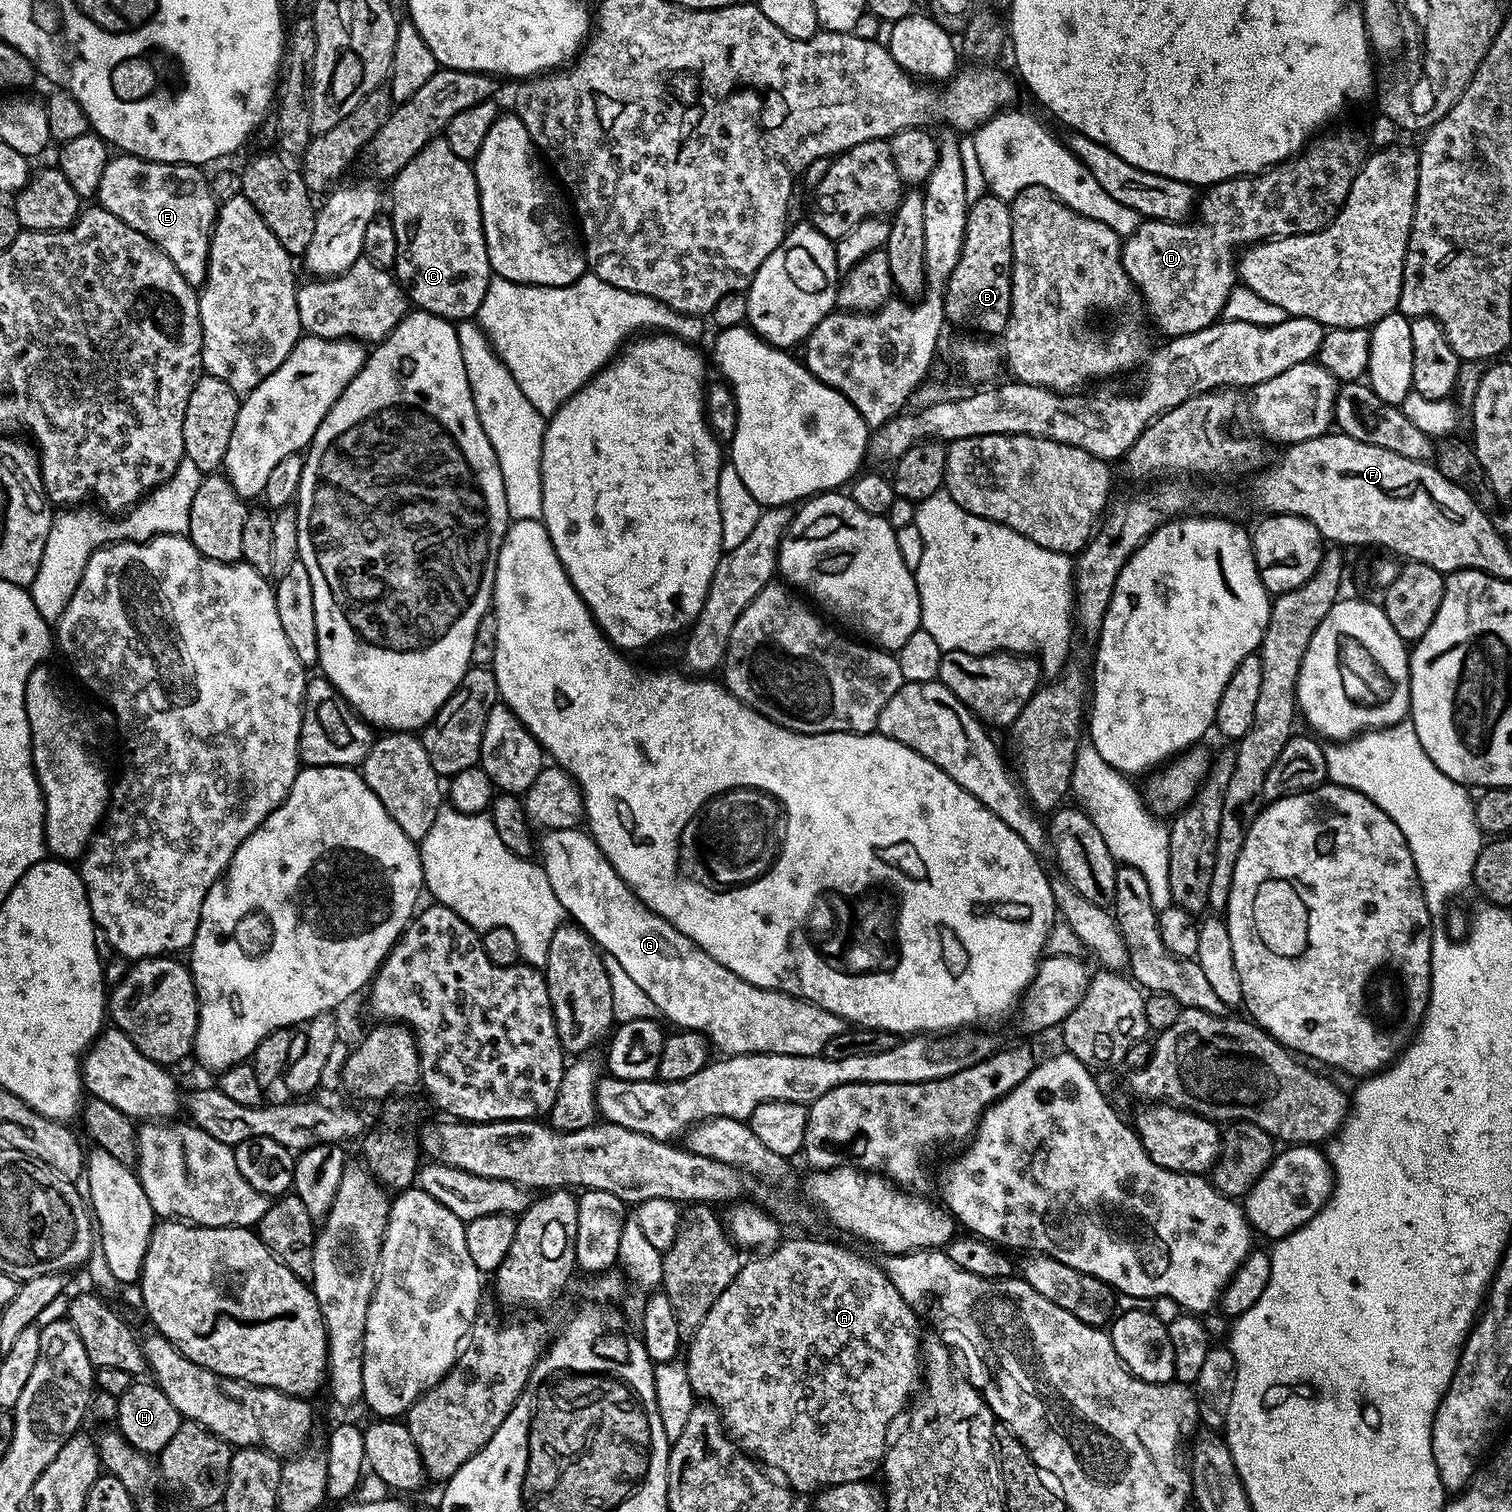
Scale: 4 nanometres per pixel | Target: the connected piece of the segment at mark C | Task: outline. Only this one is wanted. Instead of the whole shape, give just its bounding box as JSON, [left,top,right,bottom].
[390,138,494,322]

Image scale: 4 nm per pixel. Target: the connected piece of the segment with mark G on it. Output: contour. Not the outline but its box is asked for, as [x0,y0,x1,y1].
[538,828,846,1056]

